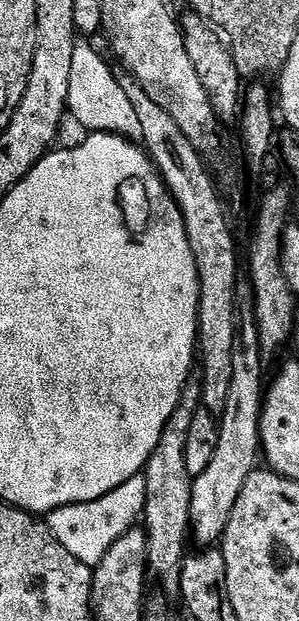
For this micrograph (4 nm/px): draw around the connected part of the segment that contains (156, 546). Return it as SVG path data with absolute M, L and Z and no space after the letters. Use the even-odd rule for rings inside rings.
M190 381L188 385L185 386L185 392L181 394L181 400L179 405L175 409L175 413L171 413L171 421L167 421L167 429L163 429L163 437L159 437L159 445L155 445L155 453L151 453L149 460L145 462L144 476L147 481L147 501L145 502L145 513L143 516L143 530L145 532L145 538L147 539L147 557L149 562L147 564L148 570L151 572L155 578L161 582L161 587L169 595L176 596L181 589L181 567L185 564L187 558L187 550L185 551L185 542L188 544L191 539L191 532L189 529L189 517L191 509L191 489L193 488L194 476L190 475L187 469L187 433L191 433L191 421L195 421L195 412L202 406L201 401L201 385L200 382Z

